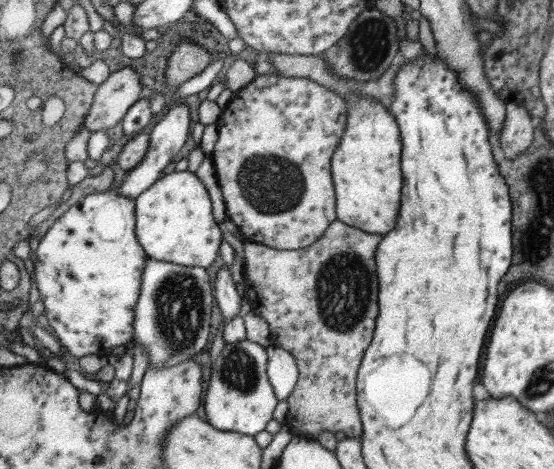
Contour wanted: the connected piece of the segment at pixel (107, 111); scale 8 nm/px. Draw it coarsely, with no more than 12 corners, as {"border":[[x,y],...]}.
{"border":[[129,67],[97,85],[83,122],[105,131],[140,98],[140,75]]}

